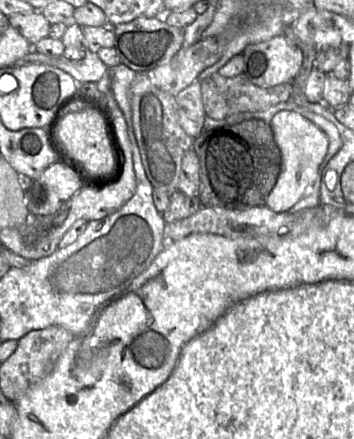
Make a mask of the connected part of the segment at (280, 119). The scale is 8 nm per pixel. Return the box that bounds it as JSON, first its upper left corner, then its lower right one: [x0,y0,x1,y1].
[266,112,329,212]

